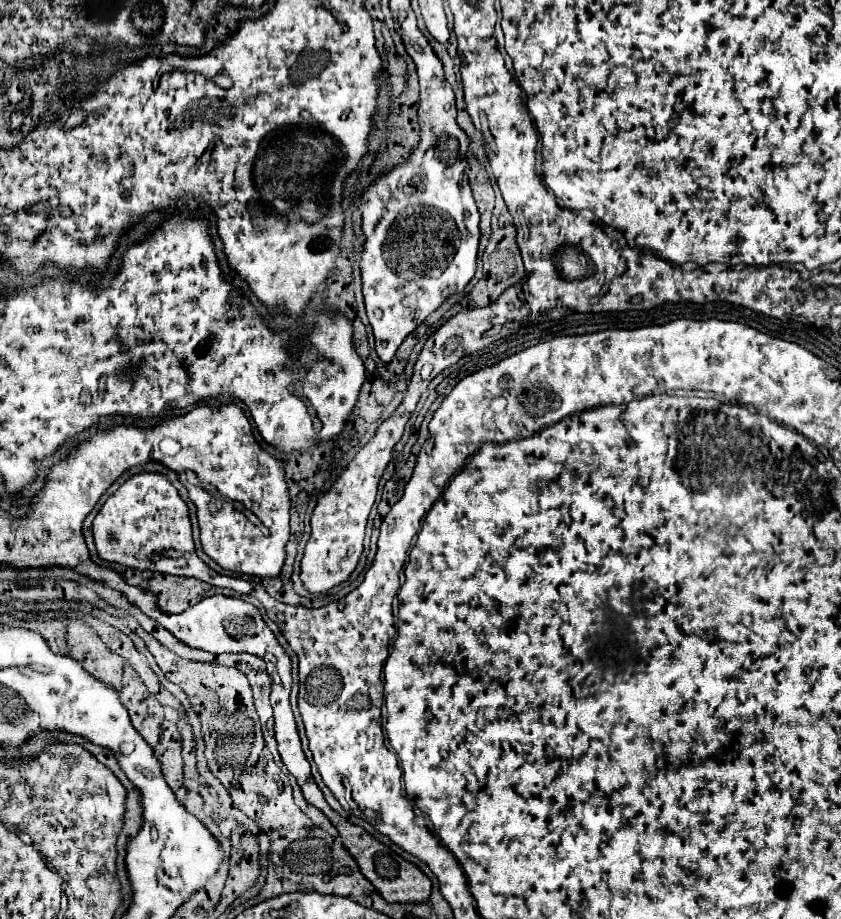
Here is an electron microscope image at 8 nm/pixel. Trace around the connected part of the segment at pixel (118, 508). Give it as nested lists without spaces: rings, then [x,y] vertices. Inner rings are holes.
[[[141,472],[123,482],[95,516],[93,536],[99,556],[107,562],[119,562],[137,570],[153,568],[155,572],[177,576],[213,578],[207,576],[207,564],[195,556],[193,544],[187,544],[193,542],[189,508],[165,474]],[[169,550],[181,554],[169,556]]]

